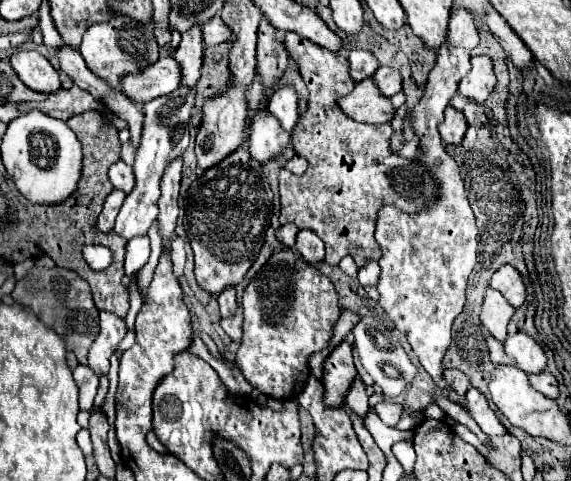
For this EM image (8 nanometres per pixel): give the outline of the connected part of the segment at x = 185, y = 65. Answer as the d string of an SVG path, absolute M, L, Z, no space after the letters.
M201 24L191 26L181 34L181 44L175 50L175 60L179 60L179 66L183 68L183 86L193 86L201 76L201 56L205 50L201 34Z

